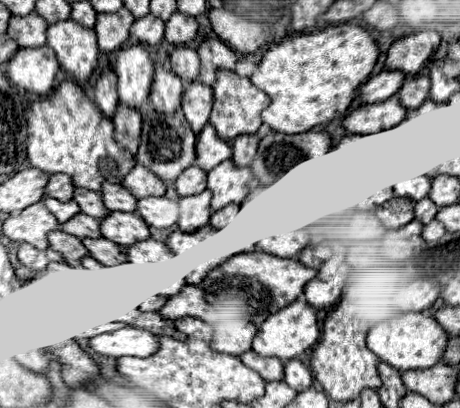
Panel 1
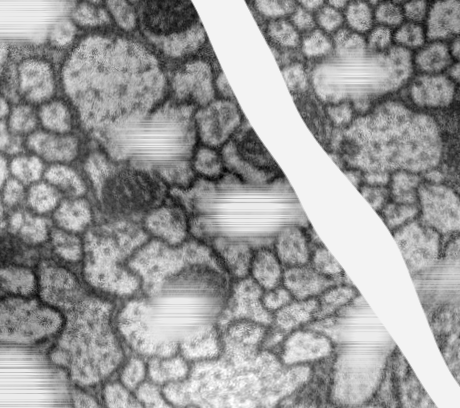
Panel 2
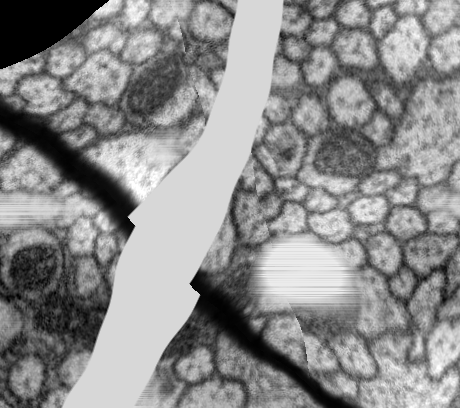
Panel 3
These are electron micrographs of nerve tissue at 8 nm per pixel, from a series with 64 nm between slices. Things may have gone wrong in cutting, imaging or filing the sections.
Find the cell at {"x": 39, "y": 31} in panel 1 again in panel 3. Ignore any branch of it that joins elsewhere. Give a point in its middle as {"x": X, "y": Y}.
{"x": 442, "y": 13}

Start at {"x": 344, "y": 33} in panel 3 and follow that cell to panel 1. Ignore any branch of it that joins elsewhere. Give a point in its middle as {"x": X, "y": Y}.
{"x": 111, "y": 30}

